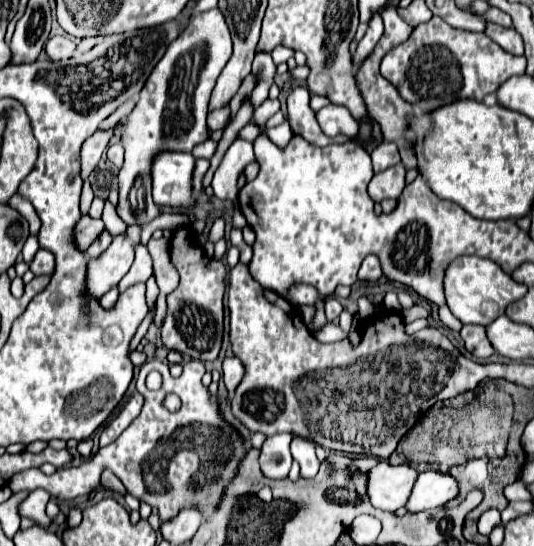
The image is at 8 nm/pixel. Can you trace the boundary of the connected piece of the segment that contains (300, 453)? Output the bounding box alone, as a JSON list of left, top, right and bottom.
[291,435,319,479]

